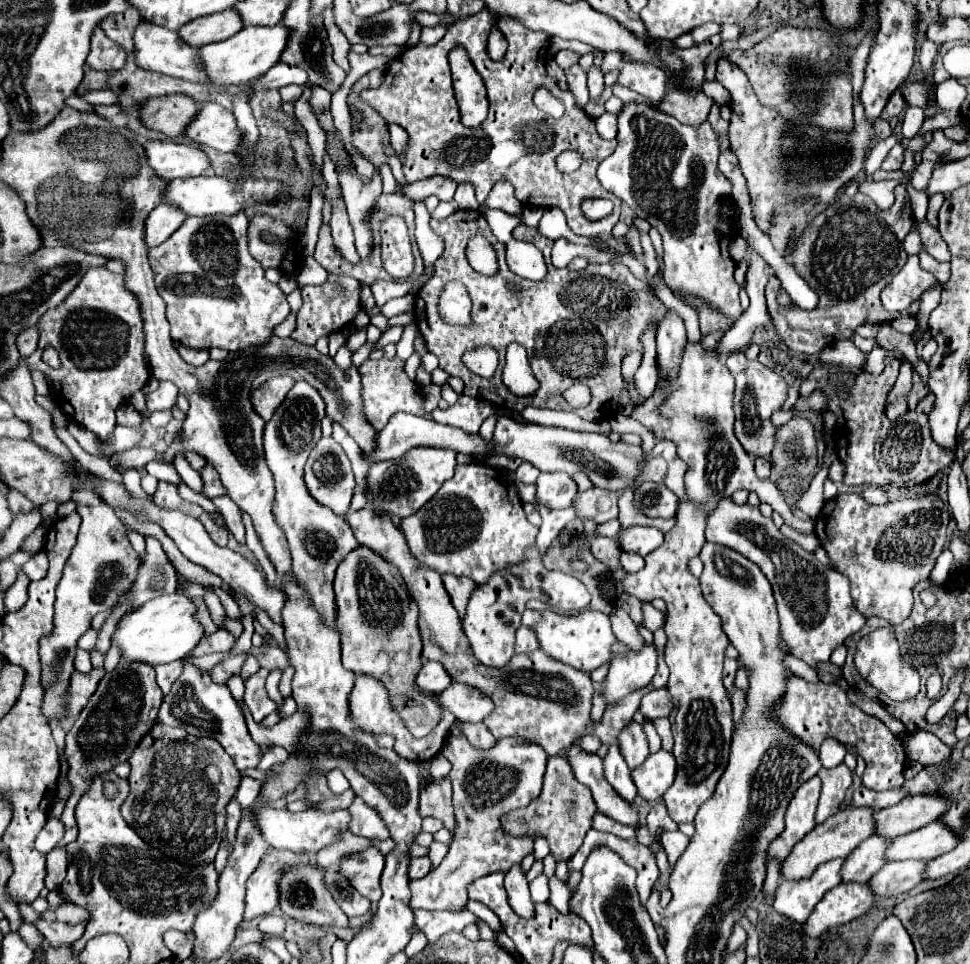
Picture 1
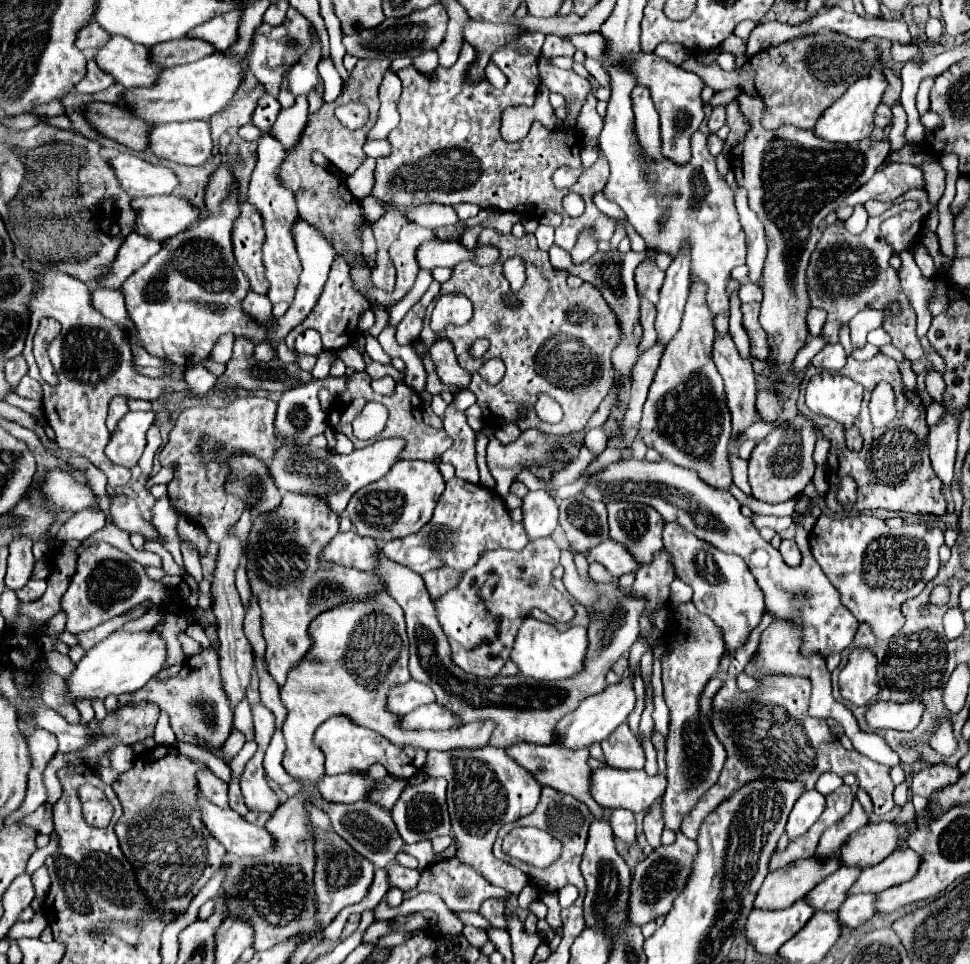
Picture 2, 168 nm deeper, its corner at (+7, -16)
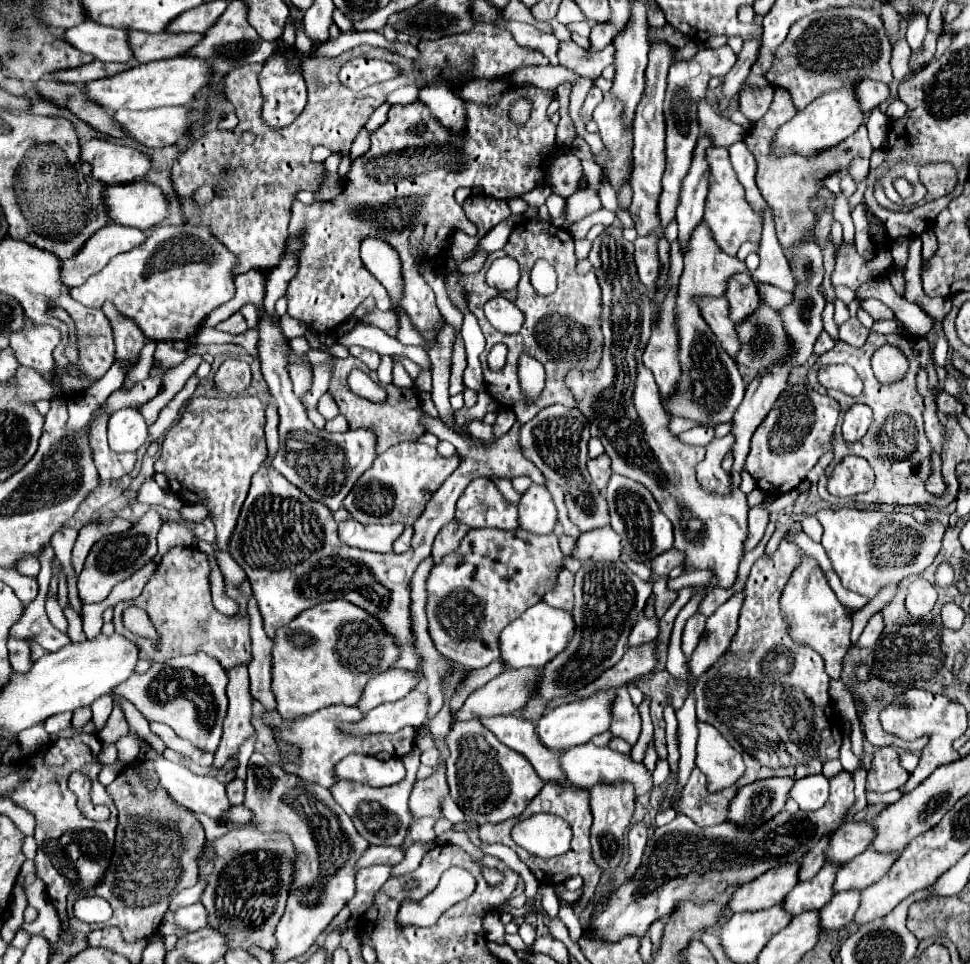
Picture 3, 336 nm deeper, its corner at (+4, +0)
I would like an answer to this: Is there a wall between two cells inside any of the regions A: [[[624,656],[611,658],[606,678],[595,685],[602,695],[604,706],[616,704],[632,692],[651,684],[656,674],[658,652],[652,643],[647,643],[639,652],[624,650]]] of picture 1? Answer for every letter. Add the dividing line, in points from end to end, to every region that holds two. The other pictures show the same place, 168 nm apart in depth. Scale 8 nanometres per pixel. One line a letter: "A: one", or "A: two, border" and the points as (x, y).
A: one

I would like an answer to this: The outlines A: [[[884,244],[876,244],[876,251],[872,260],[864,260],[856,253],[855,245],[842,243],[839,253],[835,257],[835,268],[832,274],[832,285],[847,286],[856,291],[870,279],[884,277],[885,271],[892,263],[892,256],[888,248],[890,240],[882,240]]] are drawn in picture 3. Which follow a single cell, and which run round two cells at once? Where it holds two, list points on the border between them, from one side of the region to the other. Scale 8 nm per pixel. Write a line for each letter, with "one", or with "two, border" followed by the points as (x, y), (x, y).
A: one

